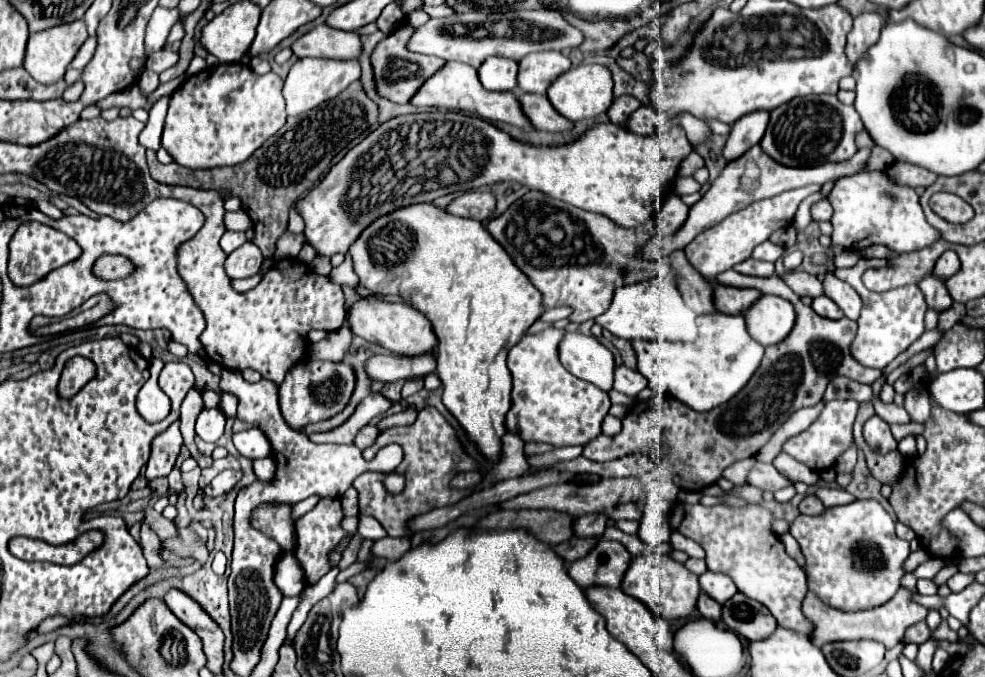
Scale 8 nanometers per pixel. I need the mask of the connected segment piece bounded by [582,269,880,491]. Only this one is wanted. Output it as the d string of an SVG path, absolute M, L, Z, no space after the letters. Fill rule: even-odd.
M730 269L726 273L720 273L716 283L732 287L752 287L760 293L772 293L788 299L798 311L794 333L790 333L786 341L780 341L780 345L766 347L762 365L746 383L746 389L742 389L742 393L738 393L738 397L732 397L726 405L710 409L710 413L698 413L678 399L662 399L658 395L646 401L636 401L622 419L622 431L616 437L600 435L584 447L582 455L586 459L604 463L630 455L634 451L650 453L650 457L662 461L662 467L672 473L672 479L680 489L702 491L704 487L714 485L728 465L740 459L754 457L794 411L816 405L822 399L832 377L844 375L858 383L876 381L880 377L878 369L862 367L850 355L850 343L856 335L856 321L850 321L846 317L840 321L832 321L816 315L780 277L774 275L770 279L762 279ZM650 405L656 405L658 409ZM658 437L662 437L660 445Z

